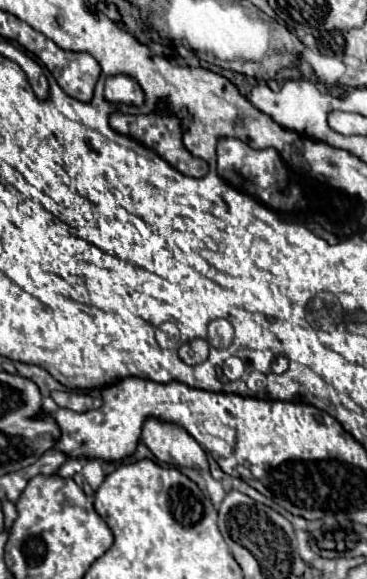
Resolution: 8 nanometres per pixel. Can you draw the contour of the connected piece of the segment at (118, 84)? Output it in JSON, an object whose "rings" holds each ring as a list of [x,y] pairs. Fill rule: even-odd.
{"rings":[[[115,76],[105,80],[105,100],[113,104],[143,106],[145,94],[139,84],[135,84],[135,80],[131,80],[129,76]]]}

